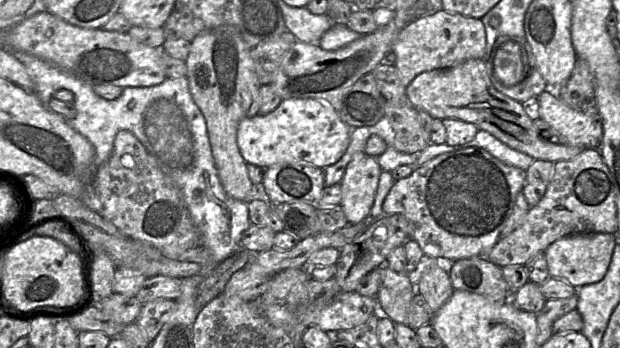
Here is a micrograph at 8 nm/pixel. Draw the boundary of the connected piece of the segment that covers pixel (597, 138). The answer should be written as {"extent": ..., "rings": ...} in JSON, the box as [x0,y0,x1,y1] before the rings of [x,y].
{"extent":[537,89,603,150],"rings":[[[551,89],[543,91],[537,99],[539,118],[562,135],[565,144],[599,150],[603,126],[598,112],[576,111],[563,103]]]}

